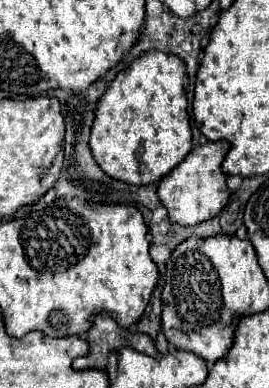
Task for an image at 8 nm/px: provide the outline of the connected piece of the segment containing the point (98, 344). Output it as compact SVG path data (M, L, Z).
M97 317L93 327L87 331L87 343L89 343L89 355L79 357L73 361L73 369L103 369L107 367L107 355L111 351L125 347L133 347L139 353L145 353L149 357L157 357L155 343L149 335L143 333L131 333L127 329L121 329L111 317Z

